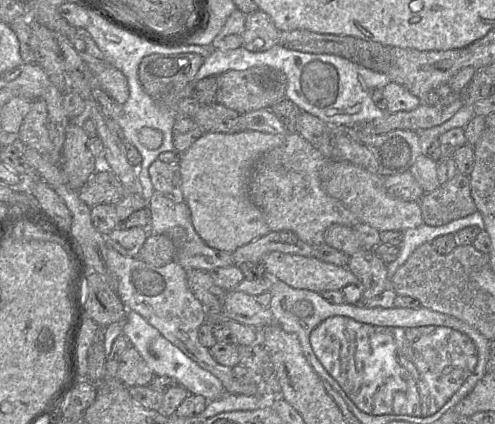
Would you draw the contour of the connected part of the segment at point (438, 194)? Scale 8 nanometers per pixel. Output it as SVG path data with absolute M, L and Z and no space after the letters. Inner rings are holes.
M457 174L419 200L421 215L426 225L439 227L464 218L477 211L471 196L470 179Z

